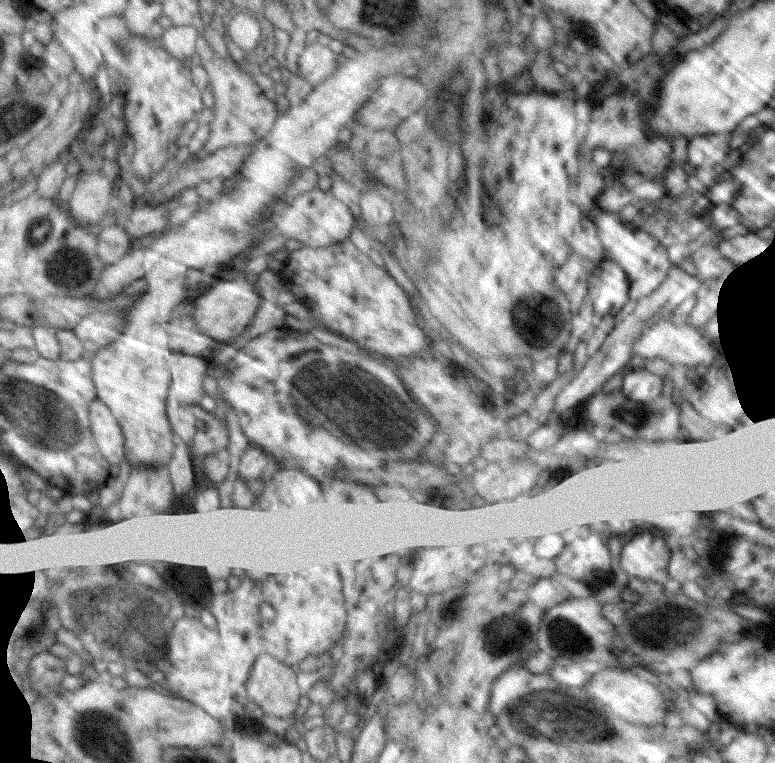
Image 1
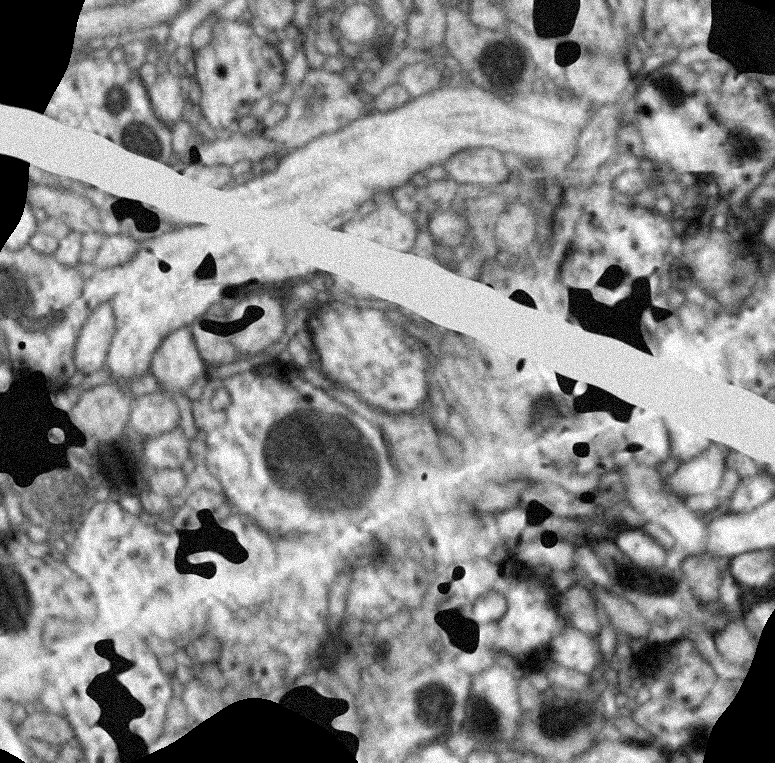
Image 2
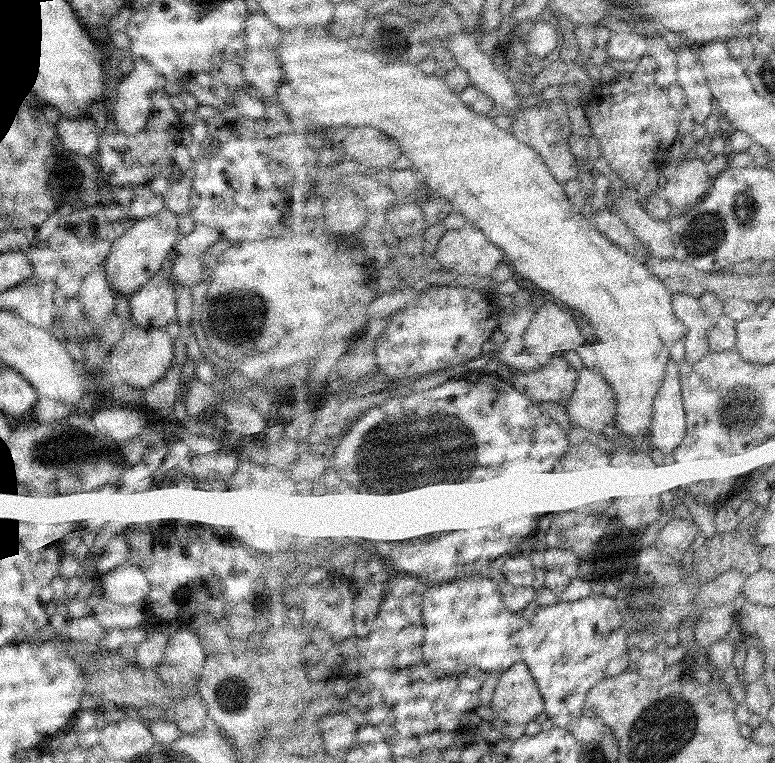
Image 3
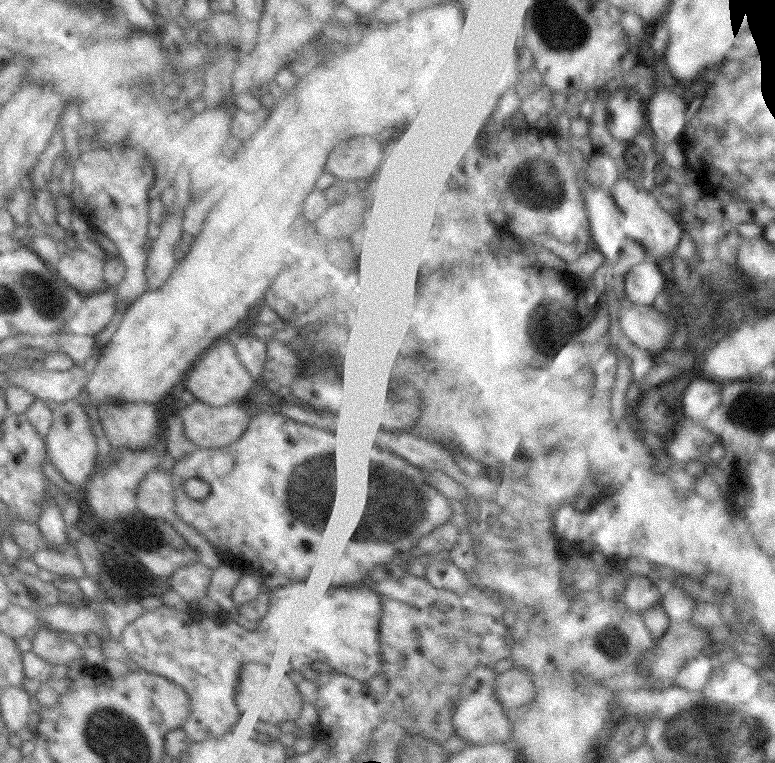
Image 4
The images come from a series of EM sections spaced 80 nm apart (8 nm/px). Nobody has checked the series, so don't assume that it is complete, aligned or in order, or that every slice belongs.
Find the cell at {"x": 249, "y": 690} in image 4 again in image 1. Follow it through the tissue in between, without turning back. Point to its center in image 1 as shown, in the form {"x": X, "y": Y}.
{"x": 272, "y": 685}

